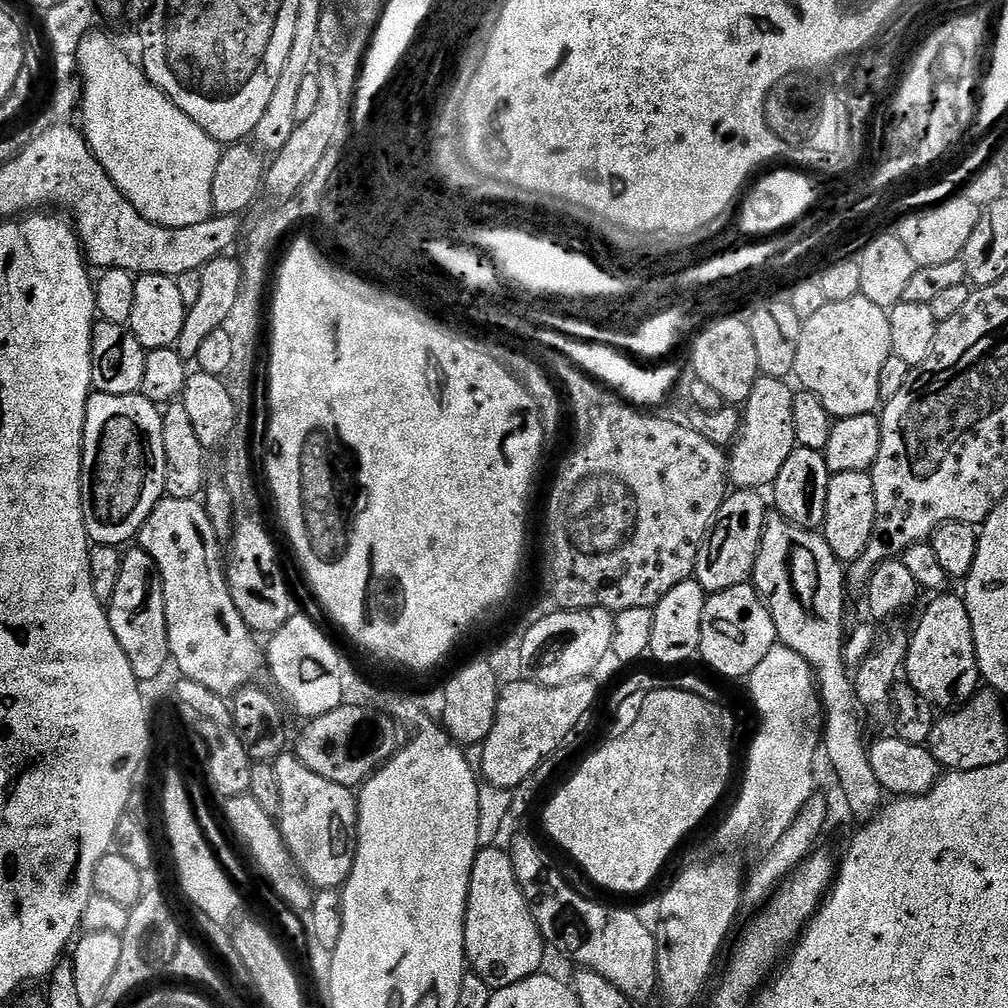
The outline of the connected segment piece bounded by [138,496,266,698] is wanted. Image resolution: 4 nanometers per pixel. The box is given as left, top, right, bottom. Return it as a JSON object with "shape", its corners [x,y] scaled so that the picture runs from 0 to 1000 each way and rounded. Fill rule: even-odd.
{"shape":[[[172,492],[158,496],[139,523],[137,540],[153,554],[163,579],[167,650],[178,670],[204,681],[211,691],[233,691],[239,683],[257,676],[254,674],[263,666],[264,651],[232,601],[220,548],[218,552],[220,540],[201,499]]]}

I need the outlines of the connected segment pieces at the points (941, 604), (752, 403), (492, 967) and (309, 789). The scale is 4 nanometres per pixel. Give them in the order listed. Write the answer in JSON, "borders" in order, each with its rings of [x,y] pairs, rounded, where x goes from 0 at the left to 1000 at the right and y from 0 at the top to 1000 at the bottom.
{"borders":[[[[929,589],[924,592],[925,596],[917,603],[917,608],[913,611],[913,616],[909,619],[909,624],[903,627],[903,634],[901,637],[901,651],[898,653],[895,663],[901,671],[899,671],[900,678],[907,681],[907,685],[911,685],[911,688],[915,688],[915,692],[919,692],[919,696],[923,696],[931,704],[947,704],[953,698],[958,698],[963,695],[964,691],[968,689],[970,684],[974,679],[974,672],[972,670],[972,662],[970,661],[970,653],[968,652],[968,642],[966,641],[966,625],[962,621],[962,609],[956,600],[955,590],[948,589],[948,591],[937,591],[940,589]]],[[[755,372],[750,378],[748,387],[744,387],[744,395],[736,403],[736,420],[734,431],[729,440],[725,441],[722,452],[722,474],[734,486],[758,486],[772,474],[772,466],[780,459],[780,454],[792,442],[788,431],[788,385],[782,382],[781,376],[773,377],[767,373]]],[[[496,839],[477,840],[470,851],[470,863],[466,867],[464,880],[464,898],[460,912],[460,950],[463,959],[487,982],[510,978],[510,974],[518,974],[522,970],[533,967],[540,956],[540,940],[542,934],[536,920],[532,918],[533,906],[528,905],[529,898],[520,890],[520,882],[516,880],[512,870],[512,855],[504,849]]],[[[293,748],[275,750],[272,761],[278,793],[276,816],[282,838],[311,882],[336,882],[345,874],[349,853],[353,850],[354,787],[312,768],[312,764],[300,760]]]]}

